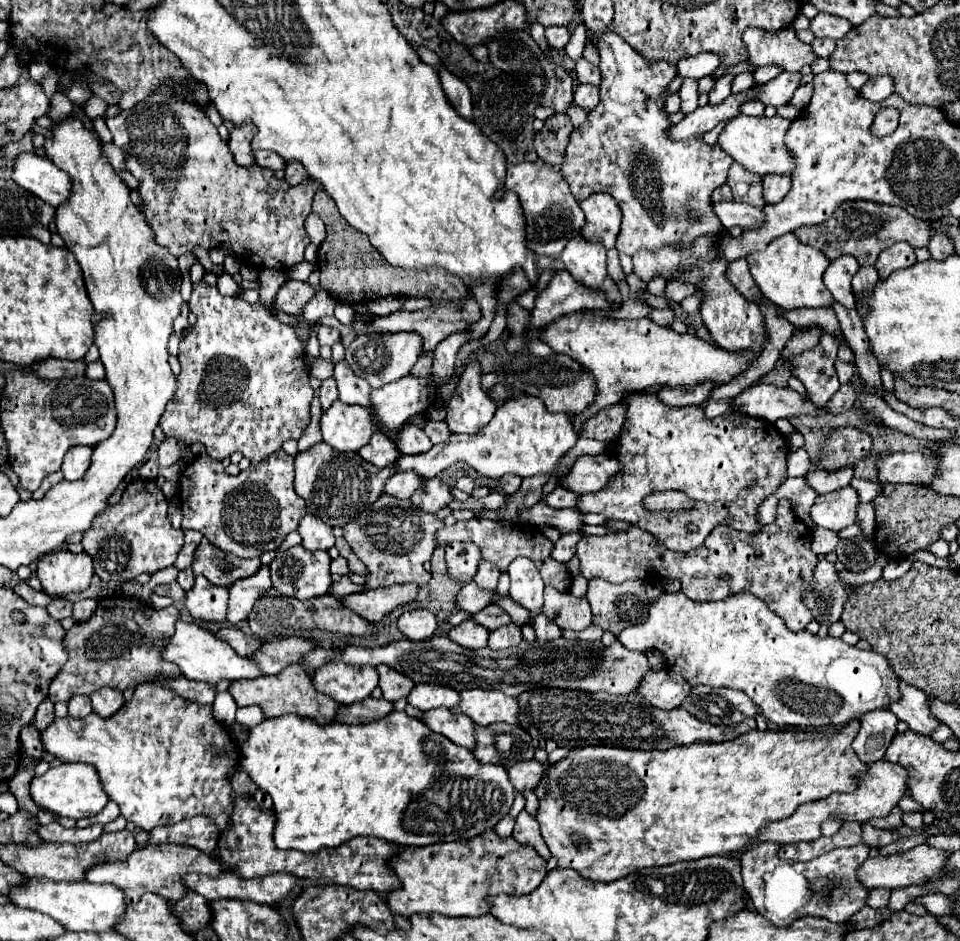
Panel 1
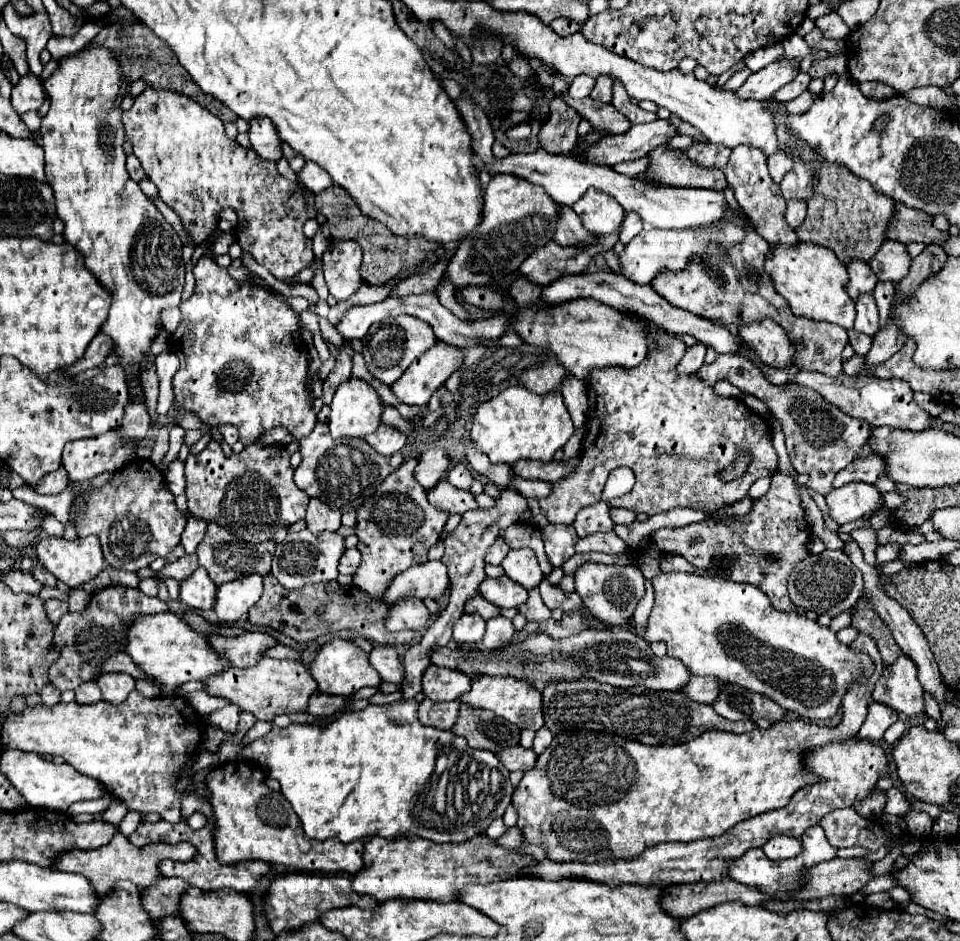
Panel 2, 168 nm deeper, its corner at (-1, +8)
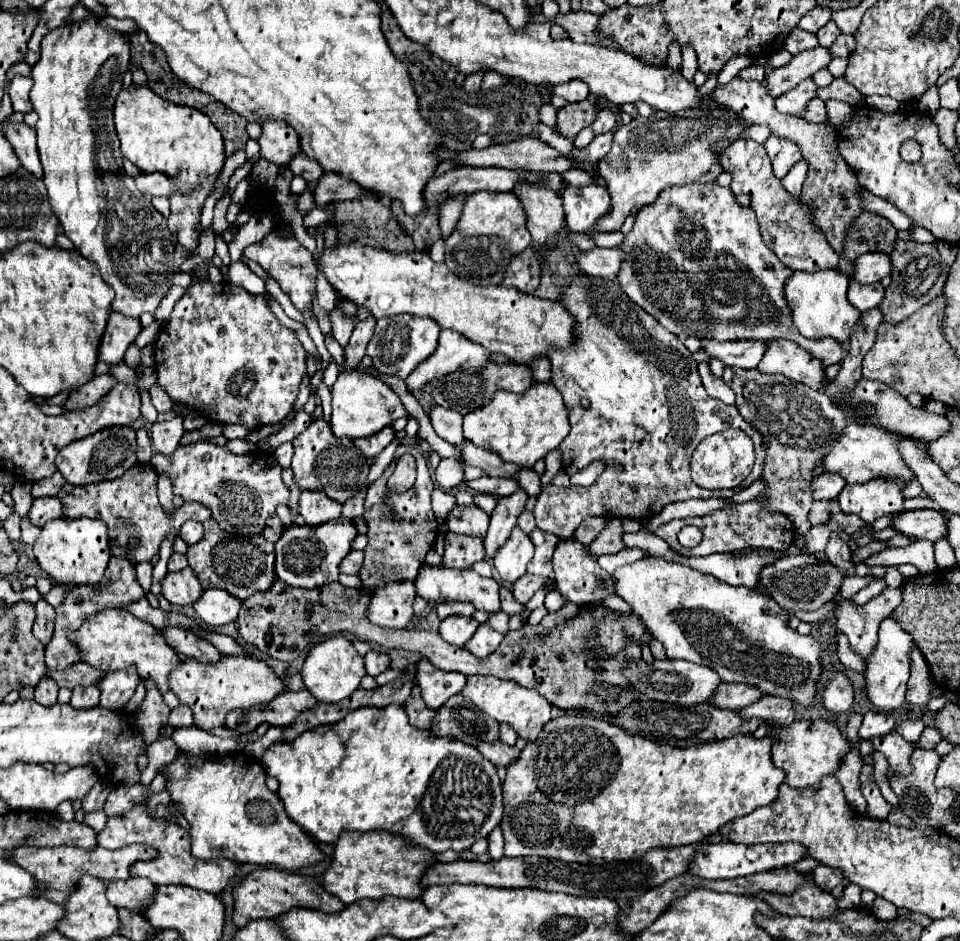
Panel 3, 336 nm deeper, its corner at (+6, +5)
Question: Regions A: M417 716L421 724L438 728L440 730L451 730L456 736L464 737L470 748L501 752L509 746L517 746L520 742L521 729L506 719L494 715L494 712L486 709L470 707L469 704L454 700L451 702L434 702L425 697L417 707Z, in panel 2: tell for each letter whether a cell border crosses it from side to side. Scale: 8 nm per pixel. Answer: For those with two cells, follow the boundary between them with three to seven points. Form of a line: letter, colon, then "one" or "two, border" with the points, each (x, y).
A: two, border (459, 702), (457, 715), (451, 729)

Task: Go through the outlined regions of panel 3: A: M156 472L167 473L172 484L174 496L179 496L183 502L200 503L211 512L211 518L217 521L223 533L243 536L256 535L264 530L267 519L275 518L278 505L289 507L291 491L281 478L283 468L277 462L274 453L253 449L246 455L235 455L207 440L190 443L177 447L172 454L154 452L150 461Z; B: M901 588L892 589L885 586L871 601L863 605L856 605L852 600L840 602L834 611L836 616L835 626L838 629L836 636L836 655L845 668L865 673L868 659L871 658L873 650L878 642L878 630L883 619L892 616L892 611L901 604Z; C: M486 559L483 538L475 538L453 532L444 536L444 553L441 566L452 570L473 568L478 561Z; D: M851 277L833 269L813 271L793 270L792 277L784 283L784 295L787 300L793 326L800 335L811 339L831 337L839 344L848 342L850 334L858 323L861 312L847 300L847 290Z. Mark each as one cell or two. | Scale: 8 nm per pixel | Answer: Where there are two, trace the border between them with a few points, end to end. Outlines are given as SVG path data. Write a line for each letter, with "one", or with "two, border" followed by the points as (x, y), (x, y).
A: one
B: two, border (838, 632), (842, 632), (845, 635), (850, 648), (866, 663)
C: one
D: one

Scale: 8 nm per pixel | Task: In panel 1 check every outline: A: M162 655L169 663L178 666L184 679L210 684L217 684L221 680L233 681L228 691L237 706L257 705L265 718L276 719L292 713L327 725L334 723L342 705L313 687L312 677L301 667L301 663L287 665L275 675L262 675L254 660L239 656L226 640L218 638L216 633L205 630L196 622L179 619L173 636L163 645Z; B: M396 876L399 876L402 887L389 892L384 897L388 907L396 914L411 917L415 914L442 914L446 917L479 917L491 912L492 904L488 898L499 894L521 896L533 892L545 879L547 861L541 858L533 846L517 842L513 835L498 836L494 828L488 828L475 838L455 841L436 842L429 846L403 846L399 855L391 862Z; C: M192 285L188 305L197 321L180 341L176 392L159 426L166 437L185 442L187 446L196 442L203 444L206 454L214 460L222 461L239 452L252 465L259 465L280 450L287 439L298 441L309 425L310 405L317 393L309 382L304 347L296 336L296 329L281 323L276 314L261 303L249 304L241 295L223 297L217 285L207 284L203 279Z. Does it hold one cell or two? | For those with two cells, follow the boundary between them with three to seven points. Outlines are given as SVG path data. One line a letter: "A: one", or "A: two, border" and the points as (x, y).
A: two, border (261, 675), (247, 678), (233, 681)
B: one
C: one

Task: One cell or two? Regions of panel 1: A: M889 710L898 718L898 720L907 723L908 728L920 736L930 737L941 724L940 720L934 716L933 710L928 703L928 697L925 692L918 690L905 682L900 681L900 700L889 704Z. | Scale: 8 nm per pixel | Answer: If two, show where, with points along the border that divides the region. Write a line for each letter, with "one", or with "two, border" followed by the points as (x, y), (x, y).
A: one

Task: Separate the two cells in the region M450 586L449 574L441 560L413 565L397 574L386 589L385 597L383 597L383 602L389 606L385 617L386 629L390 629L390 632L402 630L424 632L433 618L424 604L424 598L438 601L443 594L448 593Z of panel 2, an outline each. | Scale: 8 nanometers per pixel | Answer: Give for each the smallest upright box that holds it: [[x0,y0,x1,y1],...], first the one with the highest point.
[[383,560,451,607],[385,597,432,632]]

